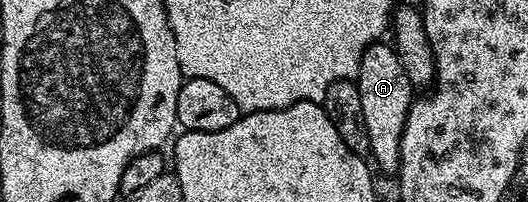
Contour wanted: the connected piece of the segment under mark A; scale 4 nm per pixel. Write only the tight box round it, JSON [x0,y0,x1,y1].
[356,43,416,175]

